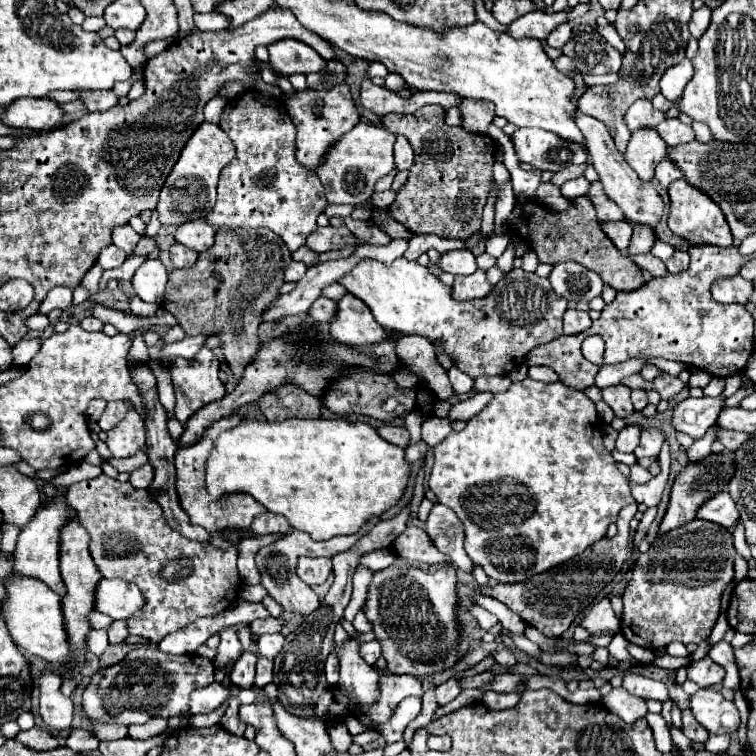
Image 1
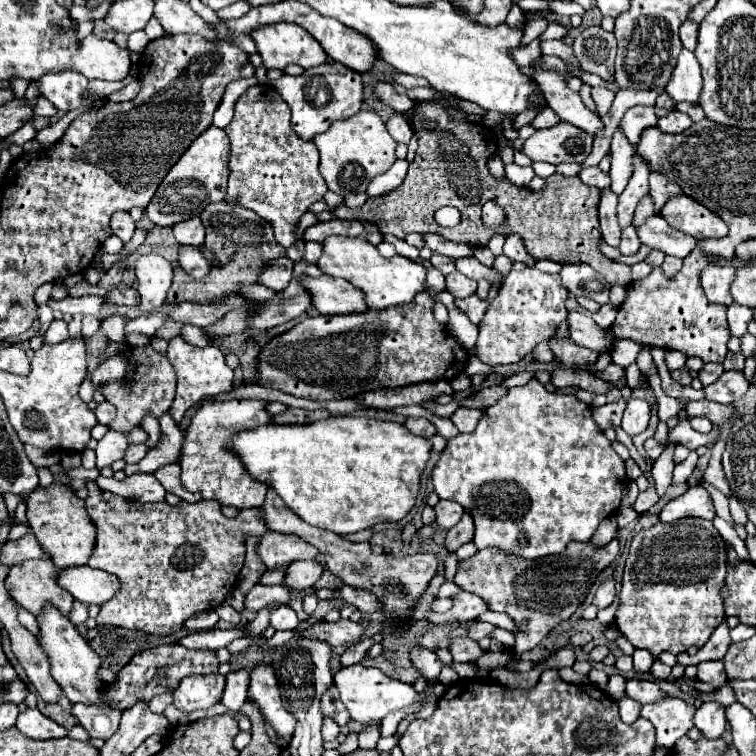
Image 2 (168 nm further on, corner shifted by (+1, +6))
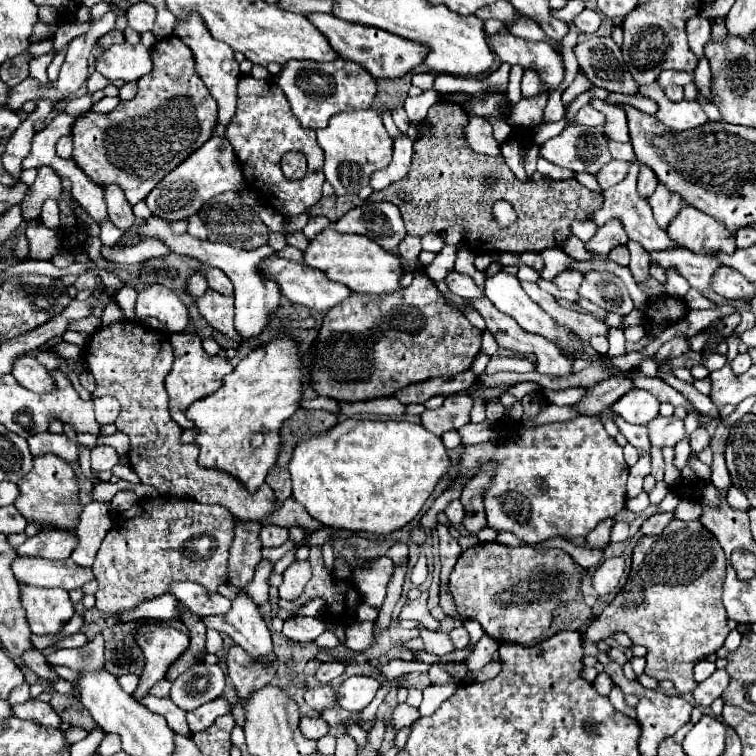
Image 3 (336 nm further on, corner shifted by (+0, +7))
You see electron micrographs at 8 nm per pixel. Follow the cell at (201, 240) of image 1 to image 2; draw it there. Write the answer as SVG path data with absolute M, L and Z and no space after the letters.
M190 218L184 222L178 222L172 226L174 238L178 244L194 244L194 246L202 246L204 244L204 226L200 222L200 218Z

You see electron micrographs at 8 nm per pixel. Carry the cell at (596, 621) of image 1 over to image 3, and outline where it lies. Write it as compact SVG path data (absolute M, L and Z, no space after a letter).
M623 557L605 559L605 561L597 567L597 571L595 571L595 575L593 575L593 587L595 587L595 591L597 591L601 597L609 595L609 593L615 589L615 585L619 583L623 571L625 571L625 559L623 559Z

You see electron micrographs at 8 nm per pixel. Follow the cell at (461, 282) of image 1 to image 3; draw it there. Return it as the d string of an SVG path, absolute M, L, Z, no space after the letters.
M451 271L445 277L445 283L447 283L447 287L449 287L451 293L455 293L455 295L459 295L463 299L473 299L473 297L483 295L481 289L475 285L475 281L469 275L461 275L457 271Z

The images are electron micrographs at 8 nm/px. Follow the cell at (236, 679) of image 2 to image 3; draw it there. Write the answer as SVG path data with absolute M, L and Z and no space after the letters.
M219 697L215 701L209 701L209 703L205 703L205 705L201 705L201 707L187 713L189 729L195 731L195 733L205 731L205 729L209 729L213 725L213 721L217 717L227 715L227 713L229 713L229 703L223 697Z

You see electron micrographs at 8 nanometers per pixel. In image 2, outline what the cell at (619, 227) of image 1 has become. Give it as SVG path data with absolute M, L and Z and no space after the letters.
M626 226L626 228L622 230L618 250L620 250L622 254L630 256L630 254L636 254L636 252L638 252L638 248L640 248L640 240L638 240L636 228L634 228L634 226Z

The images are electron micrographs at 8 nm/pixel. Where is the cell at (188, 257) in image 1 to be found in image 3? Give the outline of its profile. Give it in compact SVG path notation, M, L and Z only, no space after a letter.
M201 265L201 271L207 273L207 283L213 291L217 291L221 295L233 295L233 285L229 283L227 275L223 275L223 271L219 271L215 267L207 267L207 265Z

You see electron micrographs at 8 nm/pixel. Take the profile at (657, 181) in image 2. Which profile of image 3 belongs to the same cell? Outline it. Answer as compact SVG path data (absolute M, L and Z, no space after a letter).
M659 185L655 189L655 193L647 199L649 205L653 207L653 215L655 215L655 221L659 223L659 227L663 231L667 231L669 223L675 219L675 215L681 211L681 207L685 207L683 199L679 199L679 195L667 191L663 185Z

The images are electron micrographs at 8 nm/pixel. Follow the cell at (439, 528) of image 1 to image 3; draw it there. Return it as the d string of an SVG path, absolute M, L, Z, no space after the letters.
M453 501L453 503L445 509L445 515L449 517L449 521L451 521L453 527L461 527L461 523L463 523L463 519L465 519L465 509L463 509L461 501Z

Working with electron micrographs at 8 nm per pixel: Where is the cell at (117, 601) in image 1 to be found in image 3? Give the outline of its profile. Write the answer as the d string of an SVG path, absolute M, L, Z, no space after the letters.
M15 557L11 569L21 585L33 587L63 587L73 591L93 579L93 571L79 567L73 559L59 563L37 557Z

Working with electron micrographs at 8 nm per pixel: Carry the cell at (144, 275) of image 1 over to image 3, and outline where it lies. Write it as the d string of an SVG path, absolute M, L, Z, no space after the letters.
M153 283L139 293L135 317L137 321L143 317L155 317L167 327L169 333L181 333L189 323L189 311L185 303L173 289L161 283Z

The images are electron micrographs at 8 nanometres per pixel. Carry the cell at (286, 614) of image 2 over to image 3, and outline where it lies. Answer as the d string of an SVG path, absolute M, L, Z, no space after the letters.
M293 617L283 625L283 635L297 643L311 643L325 631L321 617Z

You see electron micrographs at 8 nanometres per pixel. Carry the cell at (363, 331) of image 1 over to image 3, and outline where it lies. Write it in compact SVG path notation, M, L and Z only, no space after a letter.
M269 257L269 259L263 259L263 263L259 263L259 271L265 279L275 281L279 285L281 295L285 295L289 301L301 303L313 311L329 311L331 307L335 307L337 303L341 303L343 299L347 299L351 295L351 291L347 291L347 287L343 287L341 283L331 283L321 271L315 271L313 267L309 267L305 263L293 263L287 259Z

